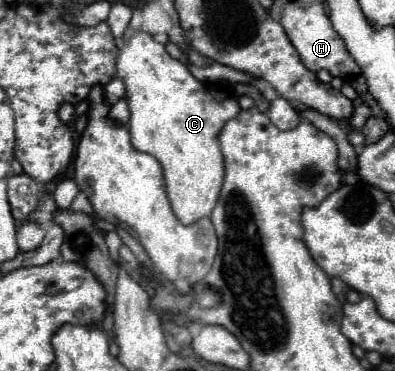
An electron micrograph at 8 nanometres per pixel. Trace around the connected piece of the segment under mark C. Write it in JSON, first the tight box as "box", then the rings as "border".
{"box":[116,31,240,225],"border":[[[144,31],[136,33],[118,53],[116,75],[126,85],[132,145],[160,161],[174,215],[182,225],[210,217],[224,179],[218,131],[228,119],[240,113],[234,93],[220,85],[206,85],[194,79],[184,63],[172,59],[164,51],[164,45],[156,43]]]}

